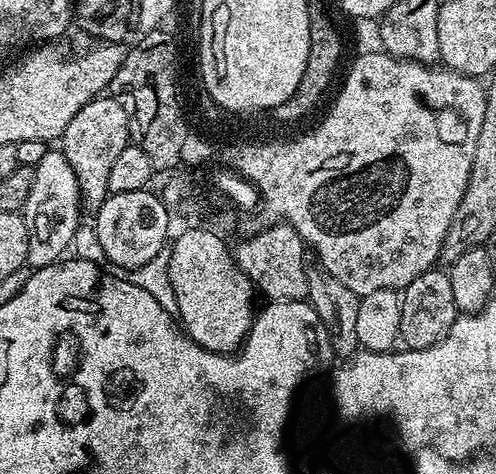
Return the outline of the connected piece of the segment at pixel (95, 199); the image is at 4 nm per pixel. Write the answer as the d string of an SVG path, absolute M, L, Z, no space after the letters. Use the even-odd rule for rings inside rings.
M101 94L95 100L86 102L86 106L82 106L82 110L78 110L74 118L70 118L70 126L66 126L62 137L62 151L78 178L81 205L87 211L89 208L89 213L96 213L109 196L110 165L118 159L118 154L122 154L131 135L130 118L123 110L122 100L111 100L108 94Z

